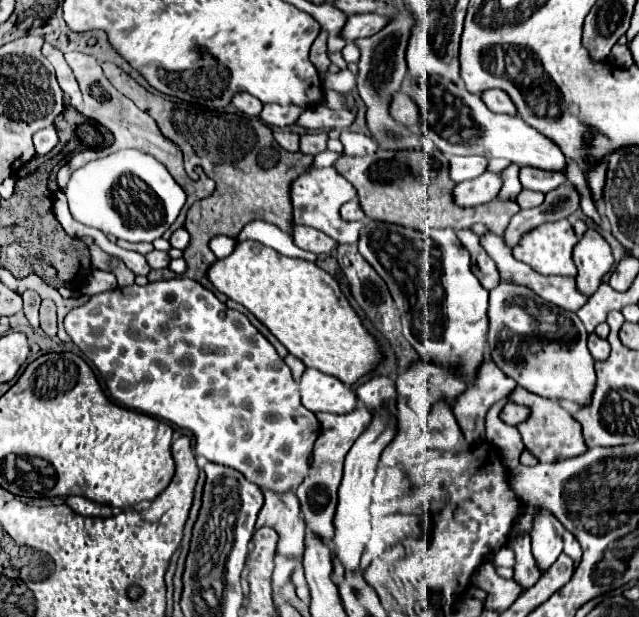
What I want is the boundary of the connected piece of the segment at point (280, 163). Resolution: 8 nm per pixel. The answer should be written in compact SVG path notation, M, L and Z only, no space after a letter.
M104 62L102 70L118 92L128 96L140 110L146 110L158 122L162 134L180 146L180 150L184 152L184 160L190 166L202 166L206 176L216 180L216 188L210 198L194 202L188 210L184 228L190 232L192 240L190 246L184 250L184 260L188 262L188 270L184 276L200 282L220 300L226 300L226 296L220 294L206 278L208 268L218 260L208 246L210 240L218 234L236 238L240 230L252 220L270 222L280 230L292 234L294 222L290 184L312 166L314 156L306 156L302 152L288 152L280 144L276 146L272 130L262 124L260 118L226 112L212 112L212 116L208 118L208 112L190 110L190 106L176 104L168 98L148 92L112 62Z

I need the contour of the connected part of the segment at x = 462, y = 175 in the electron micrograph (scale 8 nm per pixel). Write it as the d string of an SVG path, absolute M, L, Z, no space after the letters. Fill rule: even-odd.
M452 156L450 158L450 178L454 182L464 182L464 180L472 180L478 178L480 174L484 174L488 168L488 158L484 156Z

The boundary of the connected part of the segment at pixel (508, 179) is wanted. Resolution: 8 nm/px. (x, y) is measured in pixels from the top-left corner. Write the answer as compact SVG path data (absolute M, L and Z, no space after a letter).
M512 164L508 166L502 176L504 176L504 184L502 184L502 190L498 194L498 198L516 198L520 192L522 192L522 184L520 184L520 178L518 178L518 172L520 172L520 166Z

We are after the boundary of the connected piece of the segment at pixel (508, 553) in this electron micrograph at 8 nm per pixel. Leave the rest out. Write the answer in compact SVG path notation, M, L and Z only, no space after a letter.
M502 548L496 558L494 558L494 566L508 566L512 568L516 564L516 558L514 558L514 552L510 548Z

